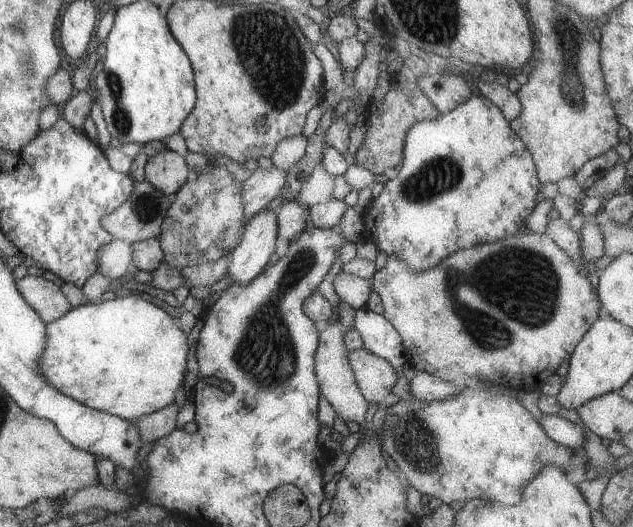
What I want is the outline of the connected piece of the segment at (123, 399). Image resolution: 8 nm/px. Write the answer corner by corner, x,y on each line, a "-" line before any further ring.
140,296
98,300
73,307
58,320
46,324
45,350
39,358
39,372
45,384
53,386
57,392
84,406
132,422
175,401
177,389
184,385
188,375
187,336
177,320

